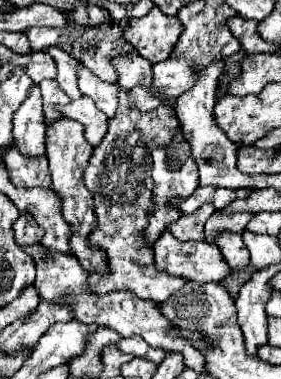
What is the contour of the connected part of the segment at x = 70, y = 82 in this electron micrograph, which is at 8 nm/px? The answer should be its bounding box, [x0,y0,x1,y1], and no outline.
[47,48,83,98]

